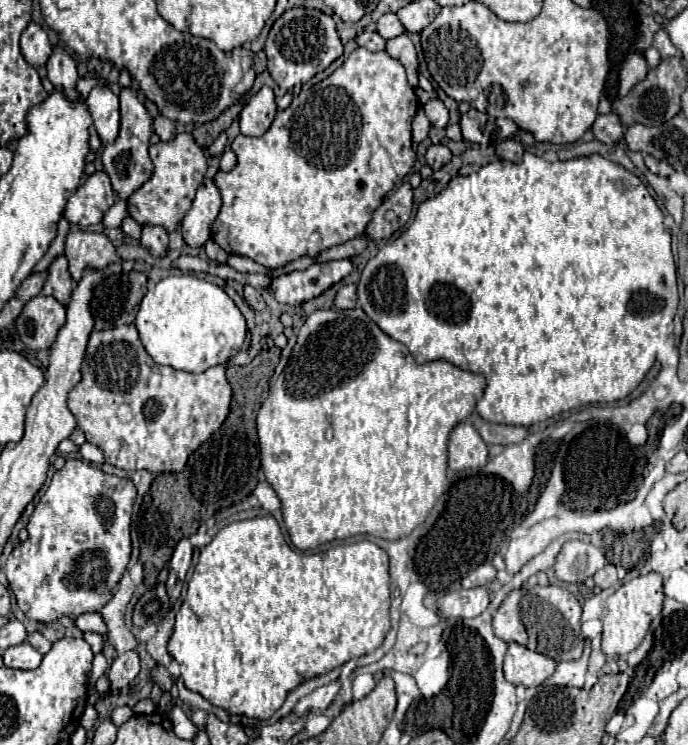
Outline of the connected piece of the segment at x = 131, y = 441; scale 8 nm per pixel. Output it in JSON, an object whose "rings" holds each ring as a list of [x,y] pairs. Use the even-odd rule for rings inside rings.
{"rings":[[[135,324],[111,330],[95,330],[89,338],[81,374],[81,382],[69,392],[67,406],[87,442],[95,444],[109,464],[123,470],[149,470],[153,474],[181,472],[191,452],[195,452],[195,448],[199,448],[213,432],[217,432],[229,414],[231,386],[225,378],[225,366],[215,366],[201,374],[159,366],[149,360]]]}

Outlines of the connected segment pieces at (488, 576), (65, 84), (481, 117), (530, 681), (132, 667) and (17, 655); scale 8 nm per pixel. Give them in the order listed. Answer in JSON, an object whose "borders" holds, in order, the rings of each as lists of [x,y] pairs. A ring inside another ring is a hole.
{"borders":[[[[481,564],[479,568],[471,570],[463,580],[461,586],[463,588],[477,588],[477,586],[487,586],[489,582],[495,580],[495,568],[491,564]]],[[[55,46],[49,62],[47,62],[47,76],[53,82],[55,88],[61,88],[69,98],[77,98],[77,90],[75,90],[75,82],[79,78],[77,68],[73,58],[69,56],[69,52],[65,52],[61,46]]],[[[471,108],[467,114],[463,114],[461,120],[459,120],[459,126],[461,126],[461,132],[463,132],[463,140],[481,142],[481,134],[483,134],[485,122],[487,122],[487,114],[479,112],[475,108]]],[[[511,642],[507,648],[503,672],[507,682],[515,686],[523,684],[525,688],[529,688],[545,682],[555,672],[555,666],[557,662],[553,658],[547,658],[539,652],[531,652],[529,648]]],[[[125,652],[115,658],[109,670],[109,682],[113,690],[121,690],[129,686],[129,682],[137,676],[139,672],[139,658],[137,652]]],[[[17,644],[7,648],[7,652],[3,652],[3,660],[7,668],[19,668],[19,670],[35,670],[41,664],[41,654],[29,644]]]]}

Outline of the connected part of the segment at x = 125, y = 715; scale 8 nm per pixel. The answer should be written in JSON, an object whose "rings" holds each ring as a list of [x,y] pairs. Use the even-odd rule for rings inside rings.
{"rings":[[[119,706],[119,708],[113,708],[113,712],[111,712],[111,720],[113,720],[115,726],[121,726],[123,722],[129,720],[131,714],[133,714],[133,710],[131,710],[129,706]]]}

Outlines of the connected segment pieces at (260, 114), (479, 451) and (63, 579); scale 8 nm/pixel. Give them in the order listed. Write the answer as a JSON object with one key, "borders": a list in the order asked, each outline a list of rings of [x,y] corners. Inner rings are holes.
{"borders":[[[[263,86],[253,98],[249,98],[245,108],[241,110],[239,116],[241,134],[251,138],[261,136],[271,126],[275,112],[277,112],[277,104],[275,104],[273,90],[269,86]]],[[[459,422],[449,436],[449,468],[467,470],[481,468],[487,464],[487,446],[479,432],[467,424]]],[[[67,458],[65,466],[53,474],[45,496],[29,518],[29,540],[11,552],[5,566],[9,586],[27,618],[37,622],[53,622],[61,616],[75,618],[83,612],[99,612],[111,600],[113,588],[121,580],[131,556],[129,526],[135,494],[137,490],[131,480],[105,474],[101,468],[81,462],[79,458]],[[87,552],[95,552],[101,558],[77,560]]]]}

